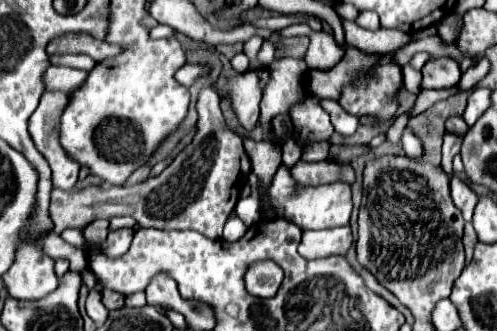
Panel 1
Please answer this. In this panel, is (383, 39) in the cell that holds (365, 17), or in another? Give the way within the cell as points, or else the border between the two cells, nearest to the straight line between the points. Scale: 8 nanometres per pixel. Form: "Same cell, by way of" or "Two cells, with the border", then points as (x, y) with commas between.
Two cells, with the border (356, 21), (356, 24), (358, 24), (358, 26), (361, 26), (366, 30), (371, 30), (372, 32), (378, 31), (380, 30), (380, 28), (383, 27)

